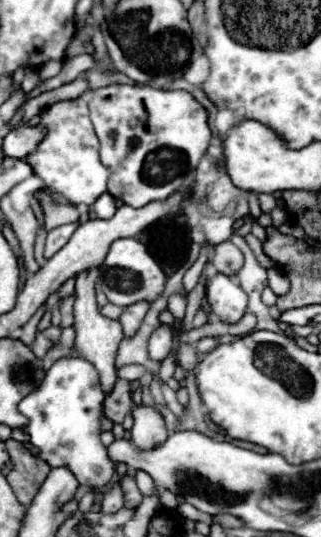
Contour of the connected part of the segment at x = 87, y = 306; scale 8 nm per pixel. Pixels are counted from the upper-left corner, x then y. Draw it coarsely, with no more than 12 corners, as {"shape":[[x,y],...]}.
{"shape":[[99,268],[75,278],[75,346],[105,394],[117,380],[119,320],[97,308]]}

